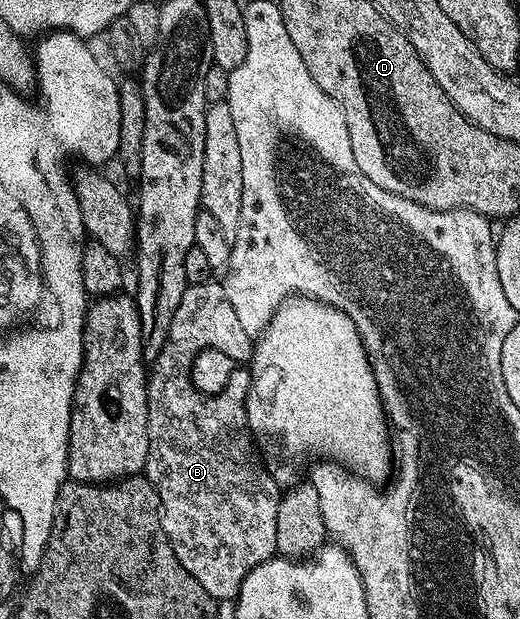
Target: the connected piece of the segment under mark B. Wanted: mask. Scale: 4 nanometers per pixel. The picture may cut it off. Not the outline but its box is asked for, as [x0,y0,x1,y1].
[145,282,281,601]

